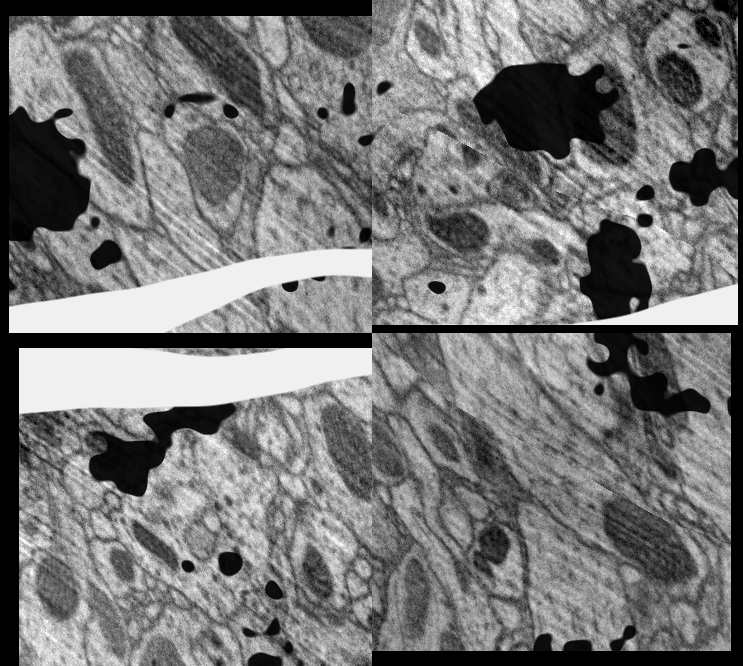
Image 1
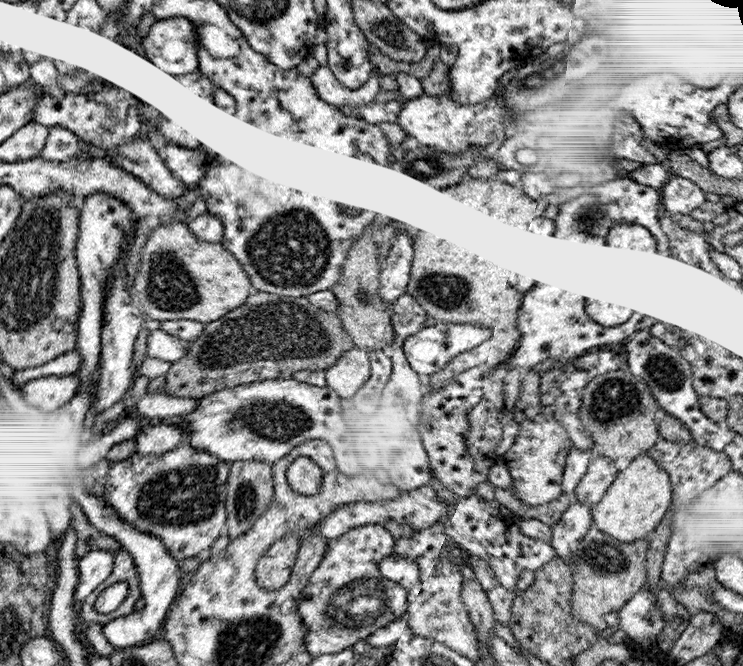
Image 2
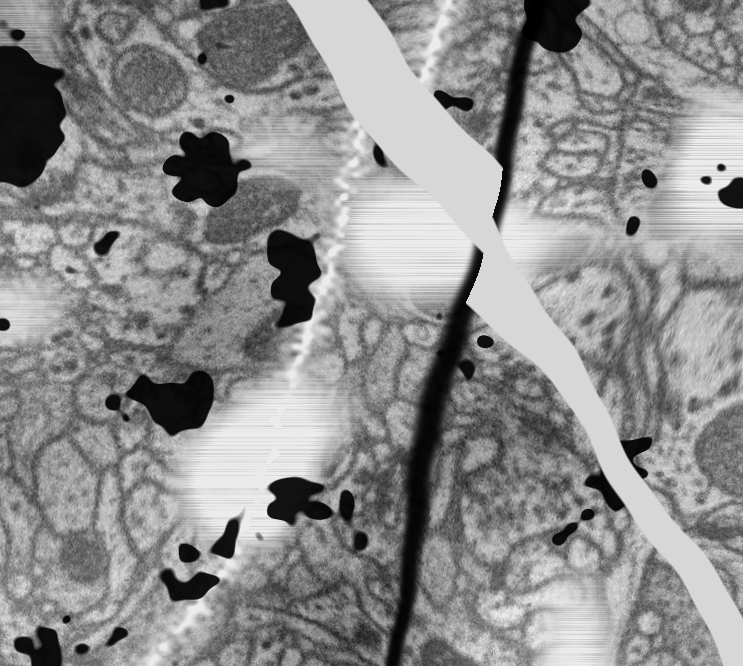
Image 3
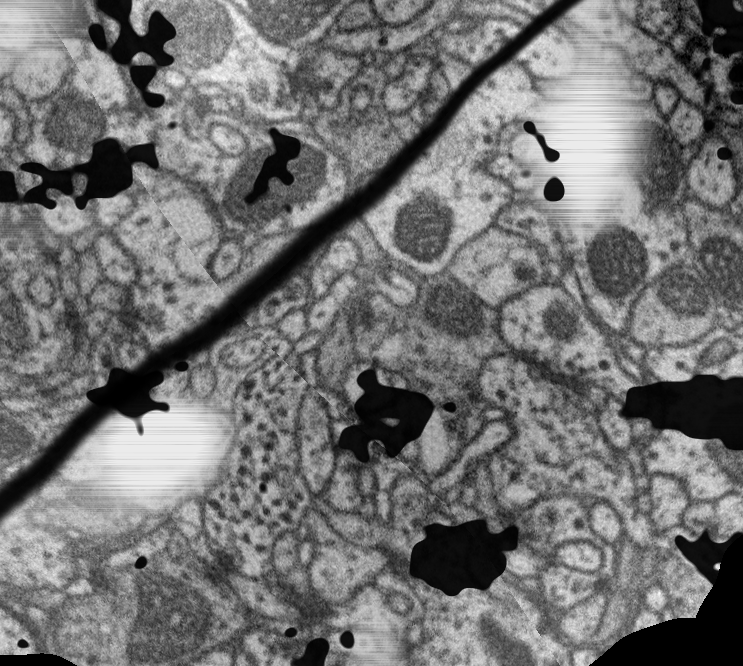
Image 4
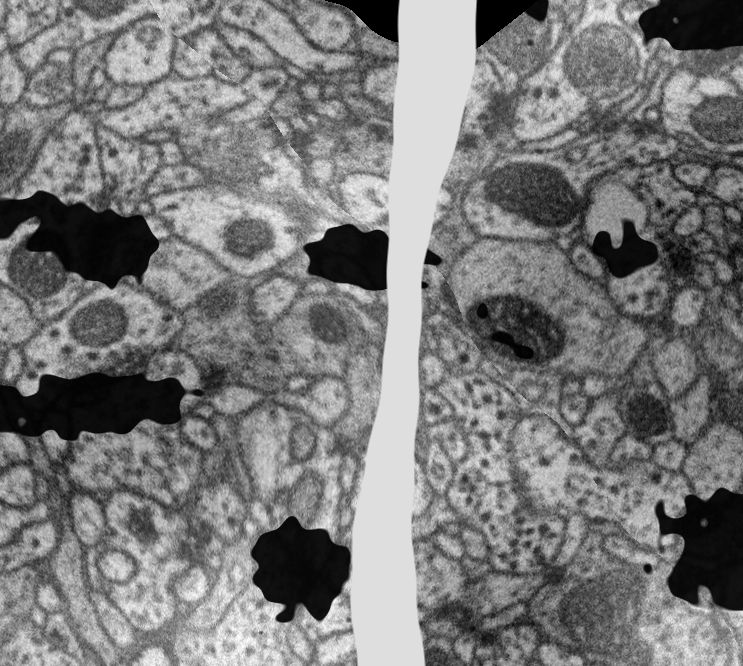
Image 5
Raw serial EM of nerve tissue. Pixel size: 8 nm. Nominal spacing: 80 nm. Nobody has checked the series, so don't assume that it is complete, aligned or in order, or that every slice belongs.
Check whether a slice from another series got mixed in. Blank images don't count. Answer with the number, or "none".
1

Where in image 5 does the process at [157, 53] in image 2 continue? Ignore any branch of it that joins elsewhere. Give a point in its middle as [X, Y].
[144, 54]

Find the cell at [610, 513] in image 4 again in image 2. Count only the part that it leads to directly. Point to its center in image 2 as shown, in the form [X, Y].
[94, 567]

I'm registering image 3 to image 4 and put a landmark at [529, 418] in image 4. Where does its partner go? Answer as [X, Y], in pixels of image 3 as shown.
[497, 437]

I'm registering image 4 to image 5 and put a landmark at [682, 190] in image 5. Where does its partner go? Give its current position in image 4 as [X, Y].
[126, 226]

